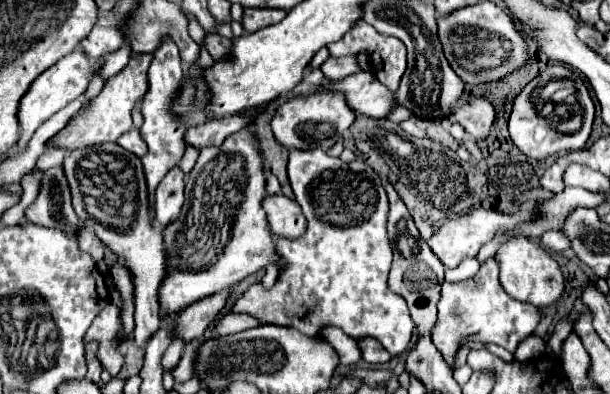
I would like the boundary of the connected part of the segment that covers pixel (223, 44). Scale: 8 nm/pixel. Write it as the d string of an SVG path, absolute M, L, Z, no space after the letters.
M206 32L204 38L206 38L206 40L204 40L202 44L204 44L204 48L210 52L210 56L212 56L214 60L226 58L228 48L230 48L230 40L228 40L228 38L222 38L222 36L212 34L212 32Z

